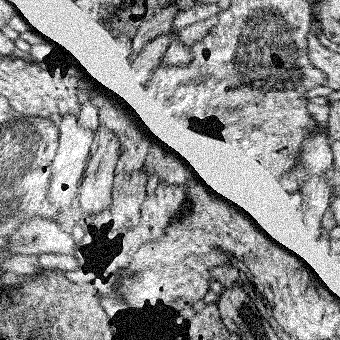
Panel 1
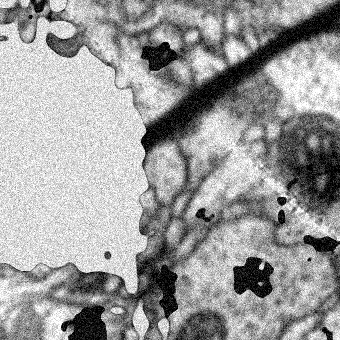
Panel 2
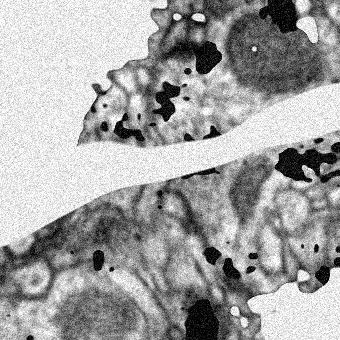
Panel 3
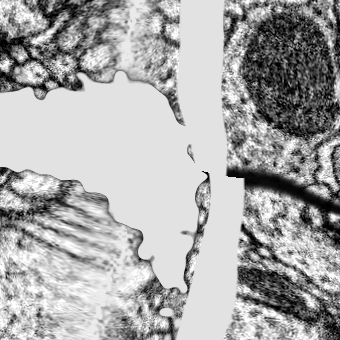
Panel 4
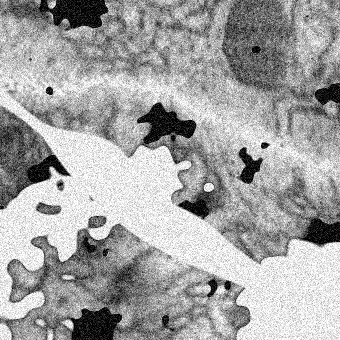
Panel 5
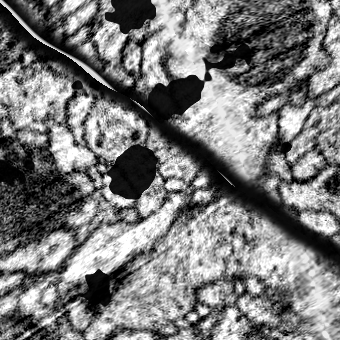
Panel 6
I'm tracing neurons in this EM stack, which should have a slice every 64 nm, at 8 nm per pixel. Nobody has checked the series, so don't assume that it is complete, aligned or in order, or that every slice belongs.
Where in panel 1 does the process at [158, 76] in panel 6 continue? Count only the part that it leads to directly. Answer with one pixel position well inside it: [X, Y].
[140, 69]

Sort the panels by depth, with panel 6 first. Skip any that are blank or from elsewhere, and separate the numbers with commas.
6, 1, 5, 4, 2, 3

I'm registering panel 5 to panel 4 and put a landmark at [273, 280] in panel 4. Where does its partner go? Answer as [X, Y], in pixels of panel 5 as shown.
[242, 313]

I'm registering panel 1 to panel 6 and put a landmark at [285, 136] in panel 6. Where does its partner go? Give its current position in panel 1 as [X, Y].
[316, 120]

